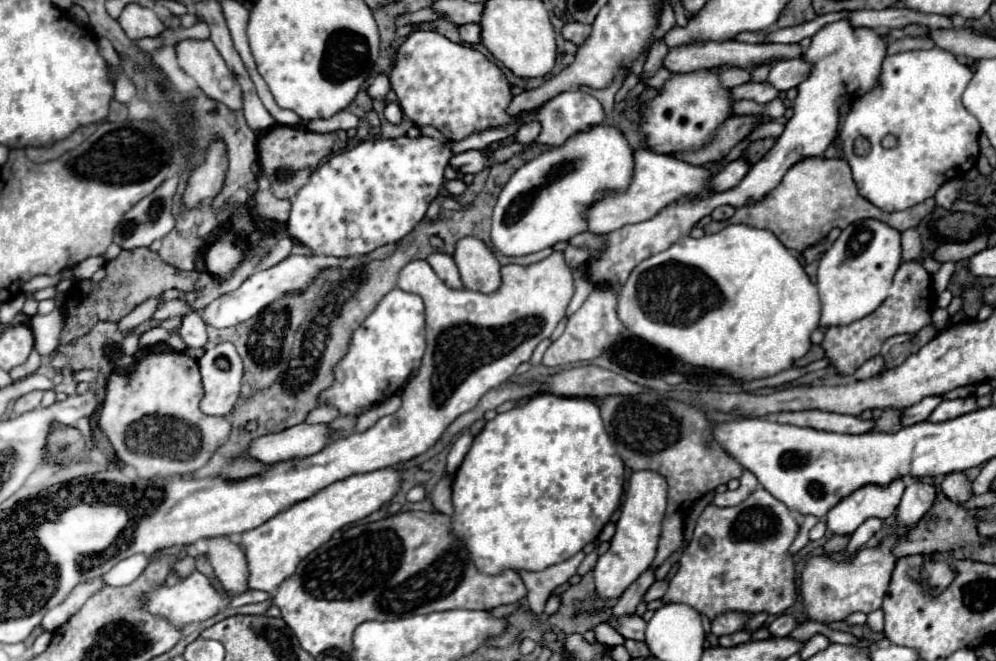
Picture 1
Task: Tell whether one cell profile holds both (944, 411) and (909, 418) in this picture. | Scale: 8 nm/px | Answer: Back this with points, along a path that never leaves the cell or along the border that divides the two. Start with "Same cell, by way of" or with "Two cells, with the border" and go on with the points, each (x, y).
Two cells, with the border (927, 420), (927, 418), (929, 418), (930, 416), (930, 413), (932, 413), (932, 411), (934, 411), (934, 409), (941, 403), (942, 398)

